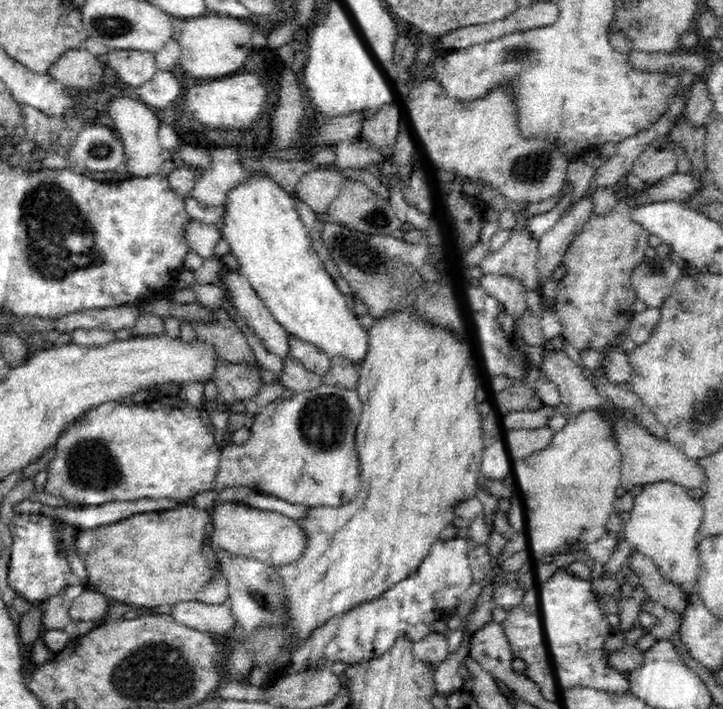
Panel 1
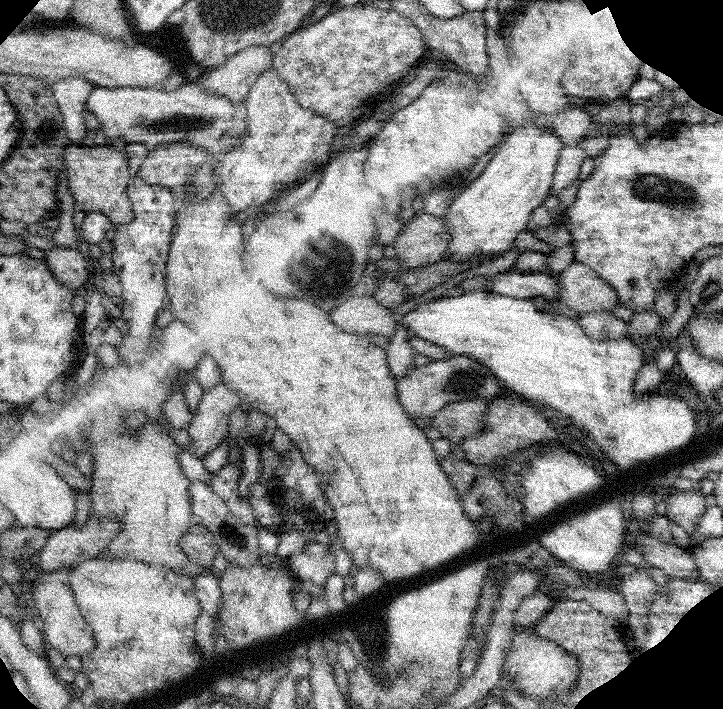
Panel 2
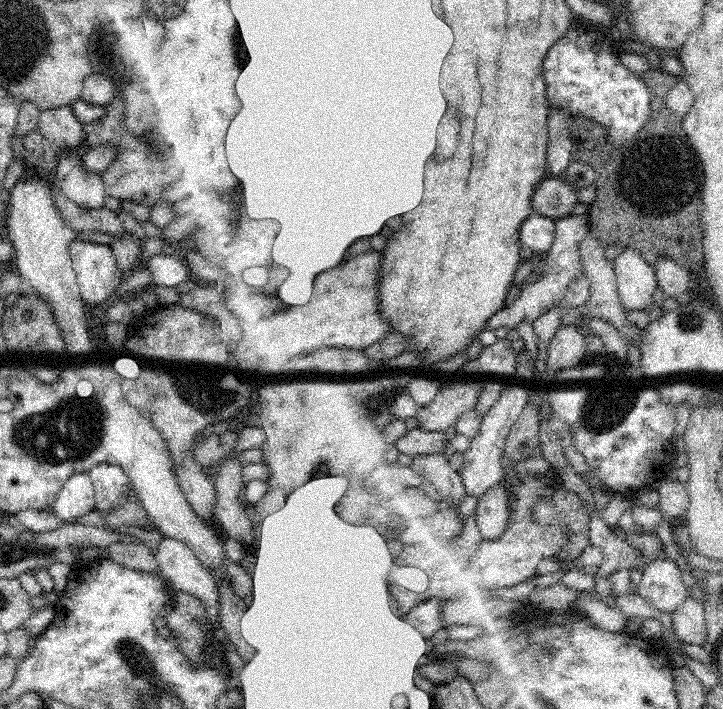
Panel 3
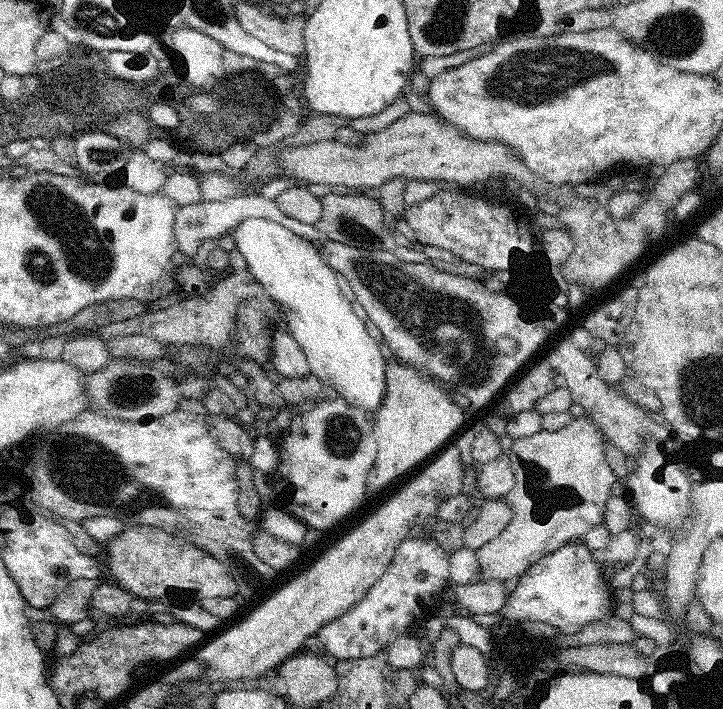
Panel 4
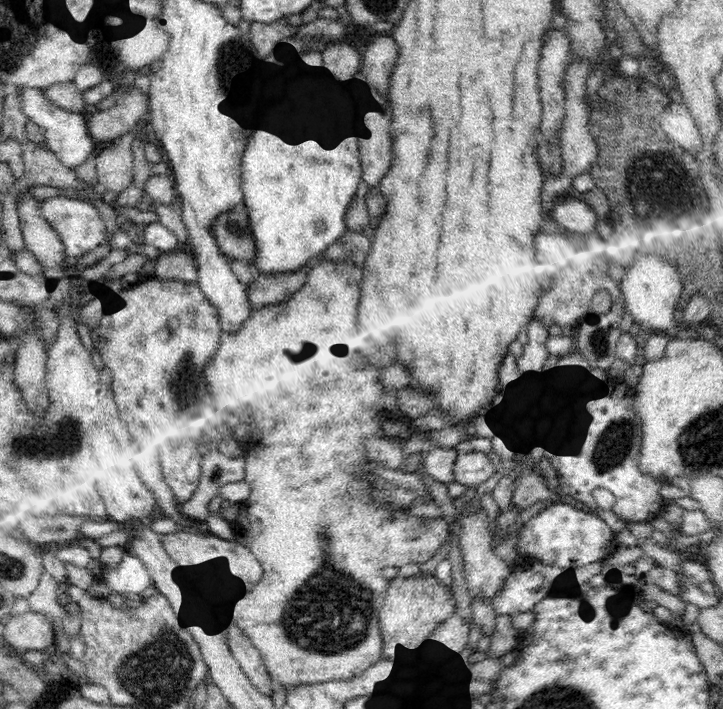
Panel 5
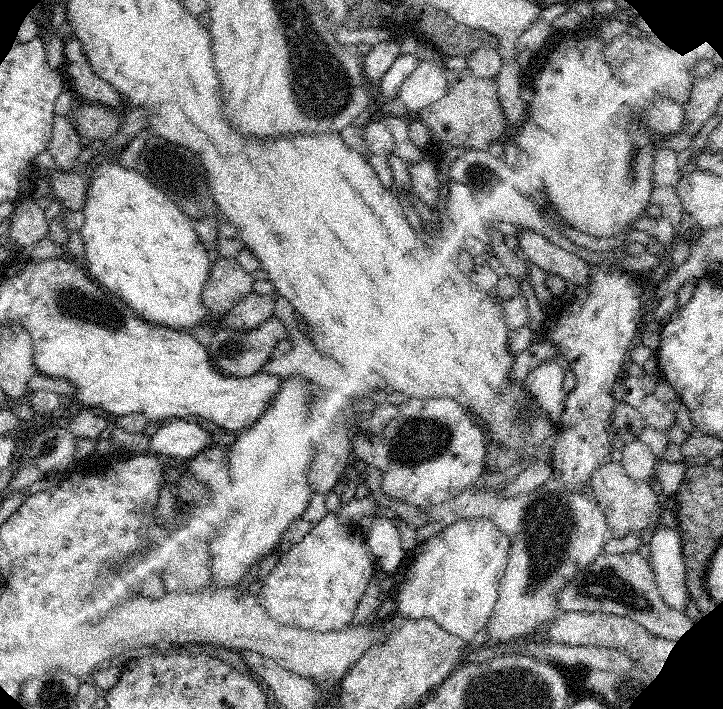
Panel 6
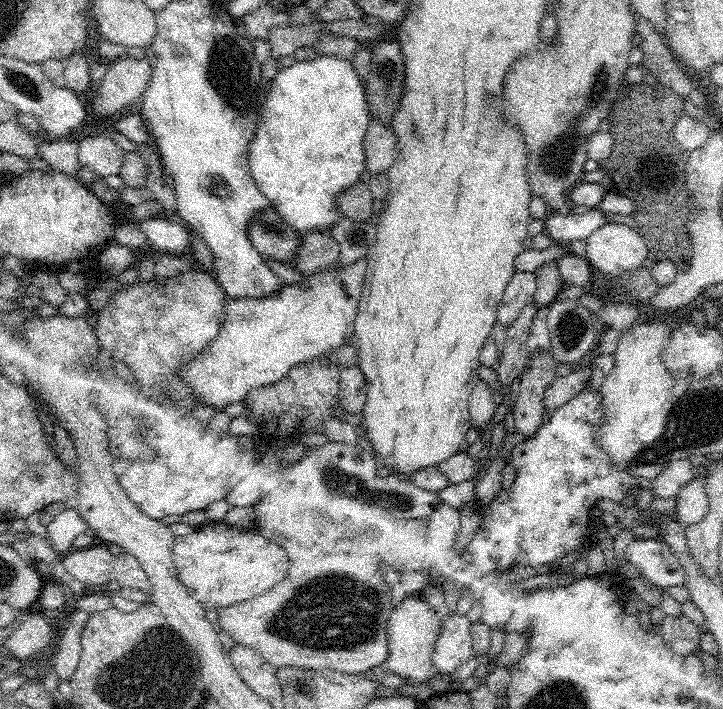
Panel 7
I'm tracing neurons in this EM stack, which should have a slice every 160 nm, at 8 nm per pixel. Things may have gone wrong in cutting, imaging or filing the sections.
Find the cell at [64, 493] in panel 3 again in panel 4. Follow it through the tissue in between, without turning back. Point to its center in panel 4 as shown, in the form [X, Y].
[42, 556]

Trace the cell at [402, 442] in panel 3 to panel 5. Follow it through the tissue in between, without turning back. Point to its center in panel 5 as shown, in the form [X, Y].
[470, 469]

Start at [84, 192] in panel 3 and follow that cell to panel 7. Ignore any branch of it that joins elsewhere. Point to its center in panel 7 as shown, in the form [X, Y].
[59, 113]

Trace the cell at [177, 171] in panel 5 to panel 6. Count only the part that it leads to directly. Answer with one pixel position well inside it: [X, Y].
[86, 336]

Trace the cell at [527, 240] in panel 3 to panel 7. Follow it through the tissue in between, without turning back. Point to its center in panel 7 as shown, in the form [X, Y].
[566, 230]

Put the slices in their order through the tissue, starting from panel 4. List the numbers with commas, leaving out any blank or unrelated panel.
4, 1, 2, 6, 7, 5, 3

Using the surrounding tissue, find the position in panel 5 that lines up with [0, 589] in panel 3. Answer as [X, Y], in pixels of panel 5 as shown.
[12, 564]

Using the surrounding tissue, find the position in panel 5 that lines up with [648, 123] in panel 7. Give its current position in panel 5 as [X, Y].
[643, 128]

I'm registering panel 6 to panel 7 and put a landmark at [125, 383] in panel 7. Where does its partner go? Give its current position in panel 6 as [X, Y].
[242, 556]

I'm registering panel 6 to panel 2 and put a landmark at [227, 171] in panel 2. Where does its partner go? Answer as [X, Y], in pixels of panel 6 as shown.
[499, 538]

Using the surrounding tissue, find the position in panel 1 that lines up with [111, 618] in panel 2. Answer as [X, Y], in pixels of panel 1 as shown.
[720, 404]

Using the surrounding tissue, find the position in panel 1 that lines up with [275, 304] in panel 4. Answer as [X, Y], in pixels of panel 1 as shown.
[271, 301]

